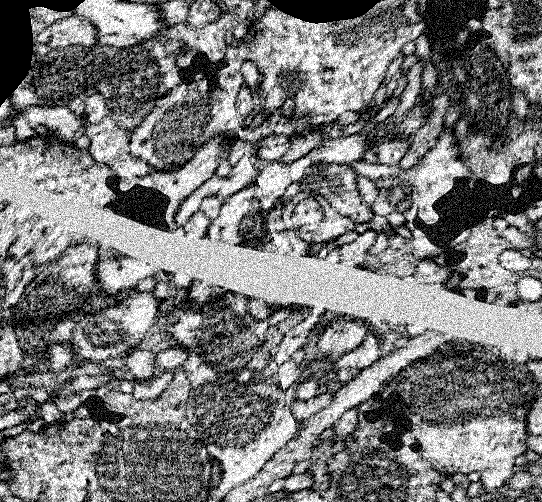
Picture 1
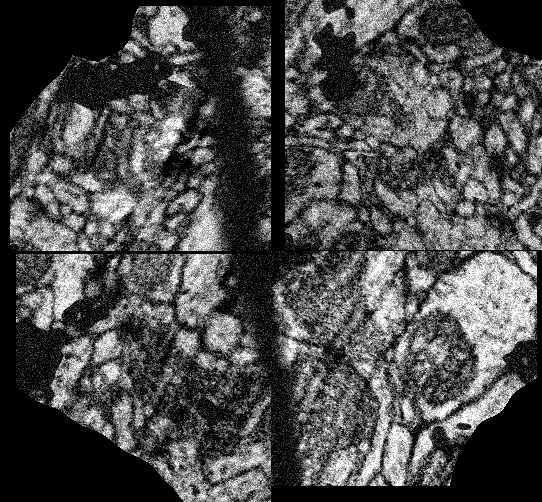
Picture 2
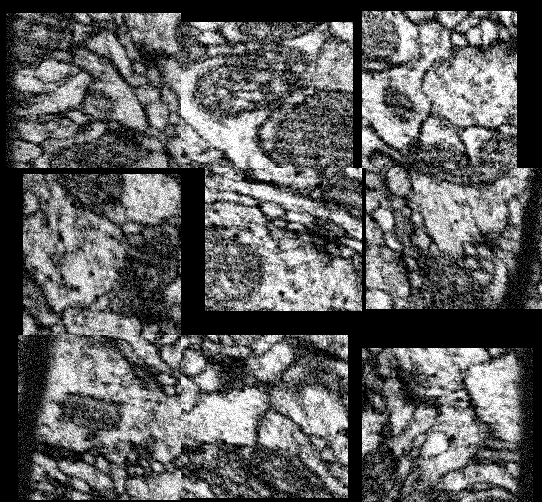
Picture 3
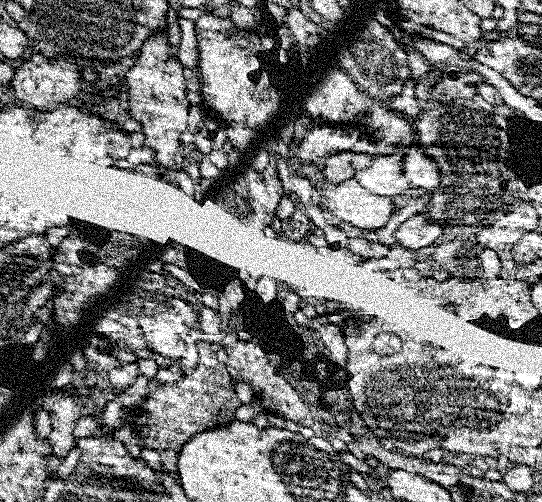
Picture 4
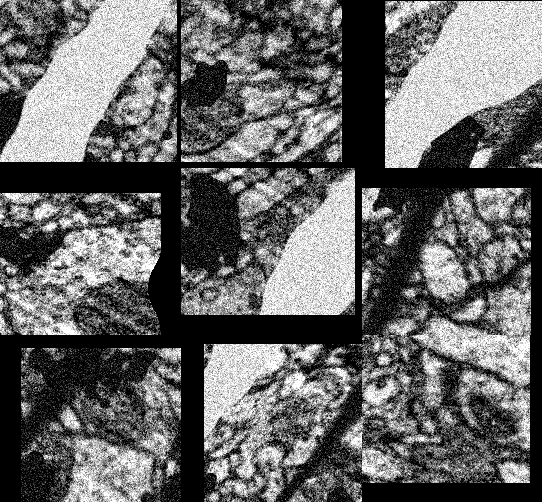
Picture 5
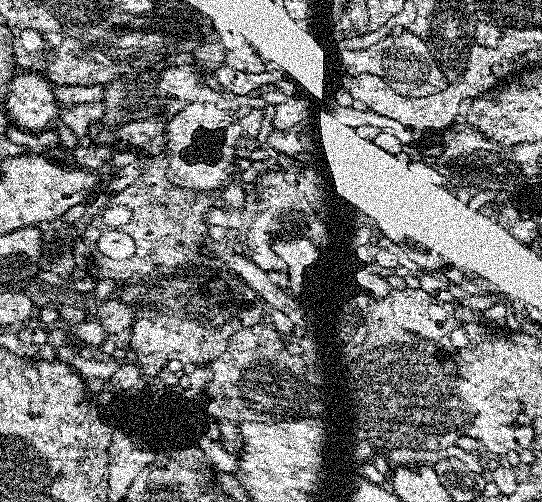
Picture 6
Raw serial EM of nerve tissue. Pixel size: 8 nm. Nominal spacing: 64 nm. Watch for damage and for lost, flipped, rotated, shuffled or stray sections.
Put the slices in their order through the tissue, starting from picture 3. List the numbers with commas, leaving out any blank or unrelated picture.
3, 1, 6, 5, 2, 4

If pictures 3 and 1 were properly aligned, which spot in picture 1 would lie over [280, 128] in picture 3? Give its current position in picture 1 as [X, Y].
[199, 470]

